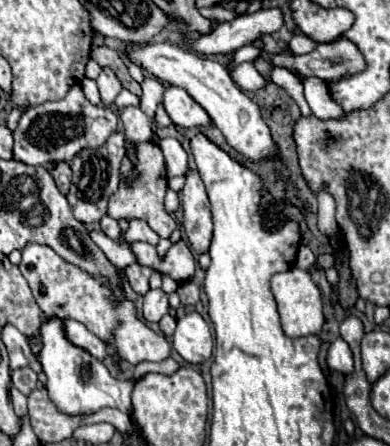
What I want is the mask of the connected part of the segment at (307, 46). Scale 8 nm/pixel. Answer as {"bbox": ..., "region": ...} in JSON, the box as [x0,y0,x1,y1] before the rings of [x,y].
{"bbox":[289,34,317,54],"region":[[[295,34],[295,36],[289,40],[289,50],[291,50],[293,54],[307,54],[307,52],[311,52],[315,46],[317,46],[317,44],[315,44],[311,38],[307,38],[305,34]]]}

